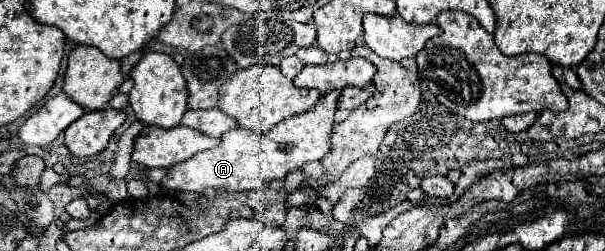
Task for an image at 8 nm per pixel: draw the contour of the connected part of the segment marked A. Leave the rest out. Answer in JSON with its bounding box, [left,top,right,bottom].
[161,90,339,194]

